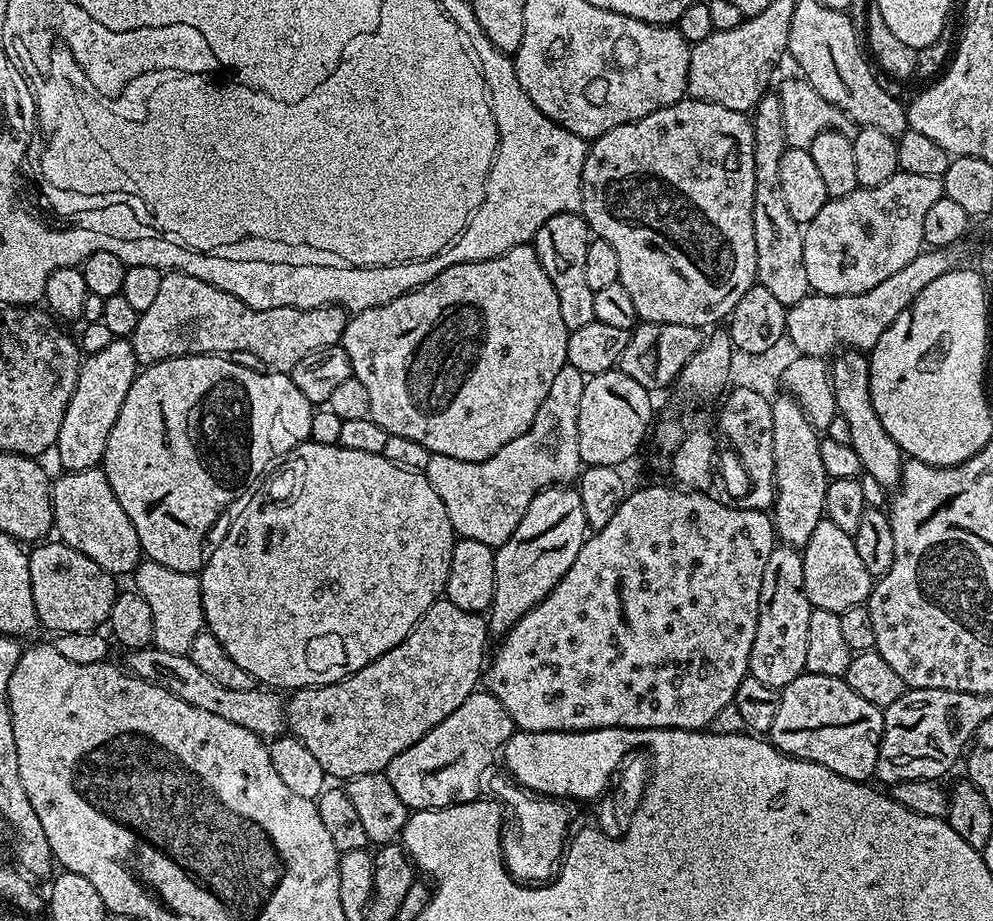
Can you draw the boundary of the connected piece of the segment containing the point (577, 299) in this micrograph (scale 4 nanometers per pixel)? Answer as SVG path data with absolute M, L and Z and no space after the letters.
M563 212L554 214L554 218L546 218L534 241L538 262L542 262L546 278L550 278L550 282L554 282L554 290L558 290L558 307L569 332L582 330L582 326L596 318L594 292L586 286L586 246L589 239L590 229L583 215L580 212Z

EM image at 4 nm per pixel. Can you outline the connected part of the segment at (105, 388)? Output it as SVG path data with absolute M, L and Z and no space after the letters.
M114 338L110 346L98 350L98 354L87 354L81 359L78 382L74 386L74 394L70 394L70 402L66 406L66 414L62 414L62 426L58 430L58 438L54 445L54 453L60 459L64 472L90 470L103 461L106 442L110 438L110 430L114 430L114 422L118 422L118 414L122 402L126 402L126 394L130 394L130 386L136 381L138 365L132 349L131 339Z

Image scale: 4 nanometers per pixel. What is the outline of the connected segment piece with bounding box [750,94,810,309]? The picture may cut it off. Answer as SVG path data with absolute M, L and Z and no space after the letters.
M765 94L750 113L754 134L754 250L756 283L766 286L773 298L790 309L810 293L806 262L802 262L802 226L794 222L786 202L782 202L779 163L786 147L782 130L782 102L779 95Z

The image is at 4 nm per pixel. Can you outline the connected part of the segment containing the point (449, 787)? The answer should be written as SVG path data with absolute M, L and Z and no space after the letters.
M487 690L474 691L450 718L442 718L426 738L418 738L410 750L402 750L398 758L389 762L386 775L390 786L394 786L398 798L402 798L410 810L471 804L481 795L479 767L498 760L500 747L507 745L513 731L506 706Z

